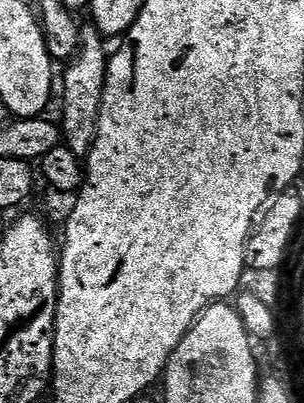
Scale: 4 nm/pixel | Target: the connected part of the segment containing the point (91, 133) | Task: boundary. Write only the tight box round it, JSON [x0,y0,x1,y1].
[61,25,109,160]

